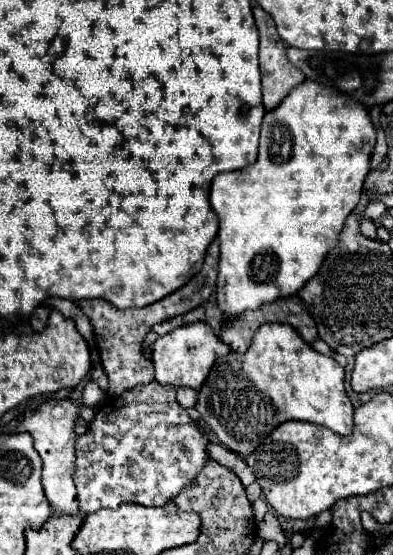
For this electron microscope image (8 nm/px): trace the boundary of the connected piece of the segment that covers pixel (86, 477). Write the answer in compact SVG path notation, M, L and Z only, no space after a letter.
M139 385L137 395L125 393L121 399L105 403L97 413L89 431L77 439L77 461L75 461L75 487L79 497L81 513L95 513L103 507L117 509L121 503L141 503L145 507L161 507L189 485L197 473L205 467L209 455L209 435L199 429L199 425L189 417L189 413L179 405L175 397L175 387L171 385Z

